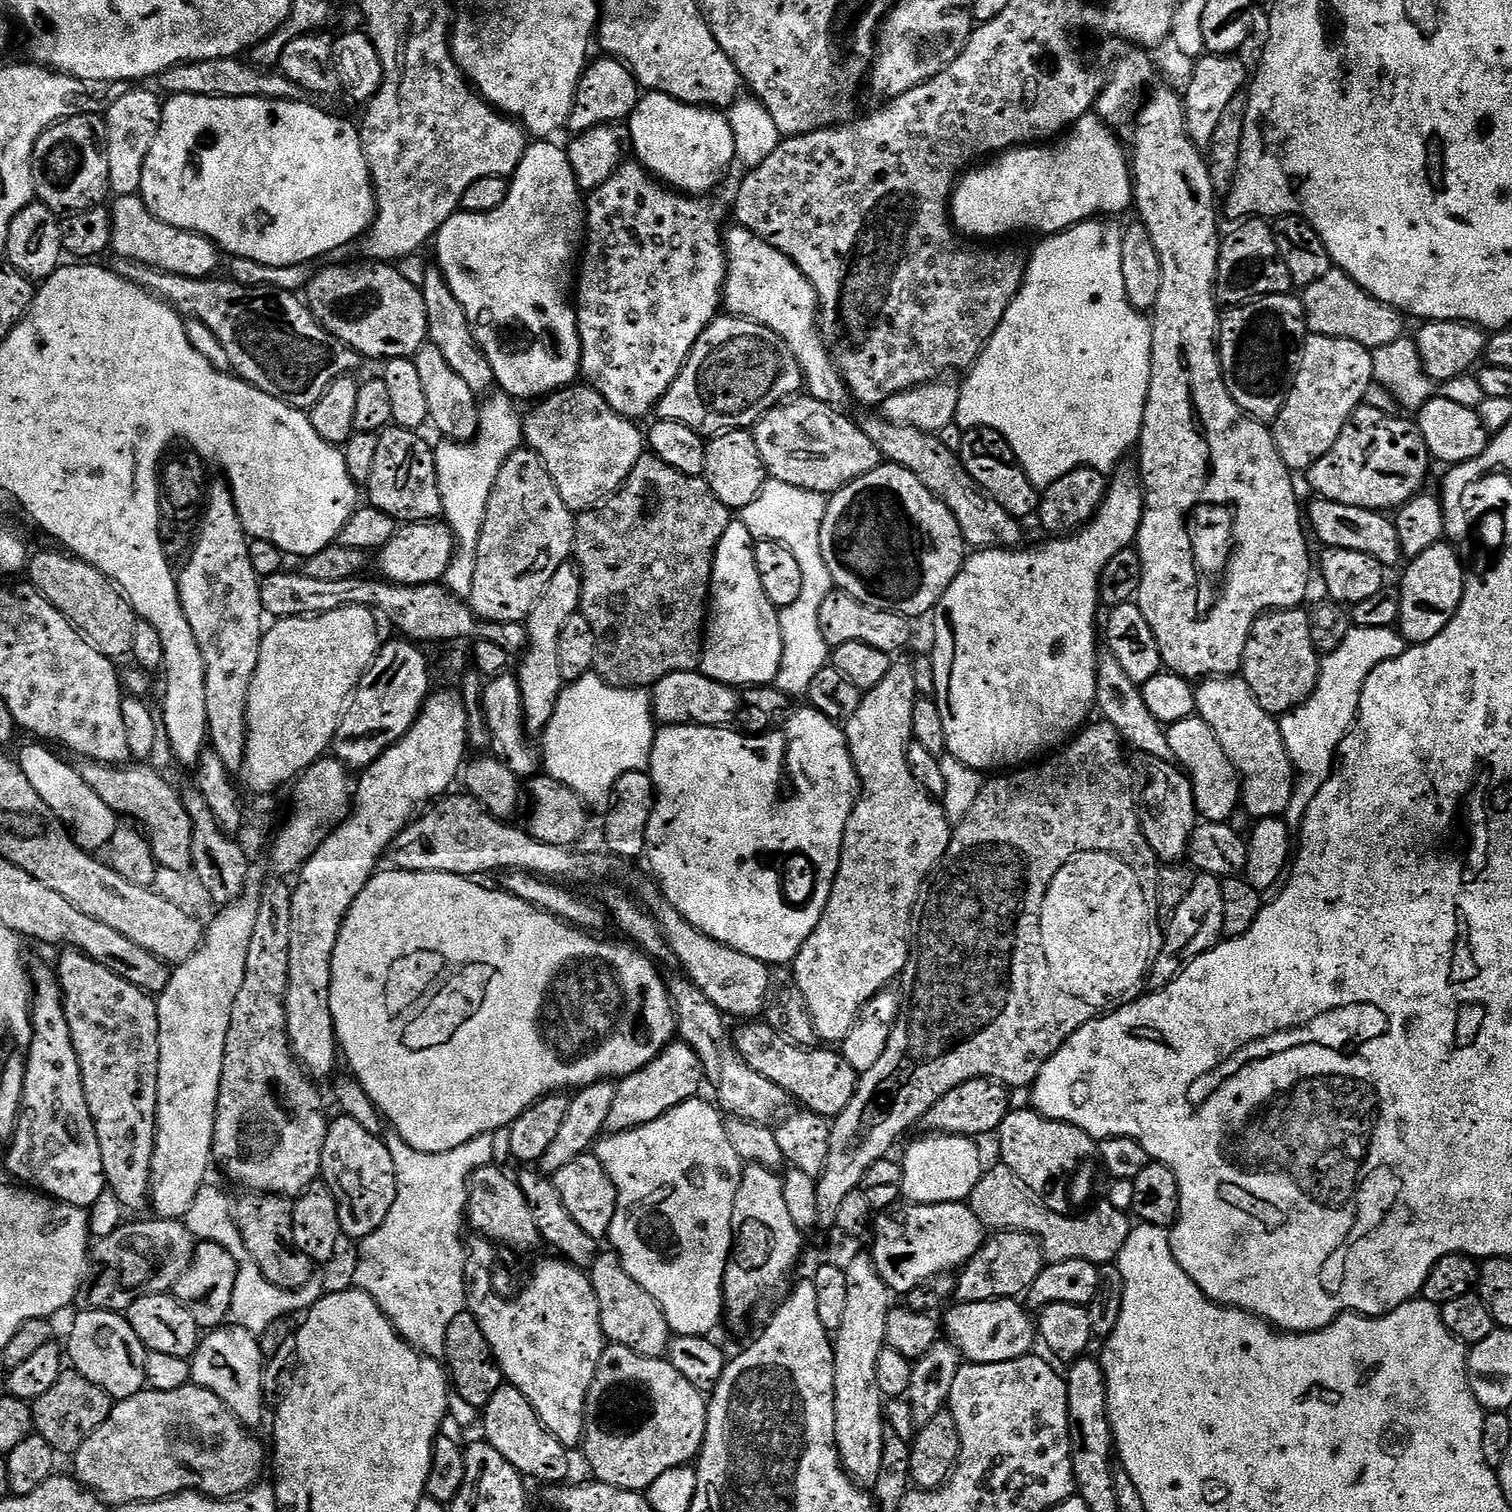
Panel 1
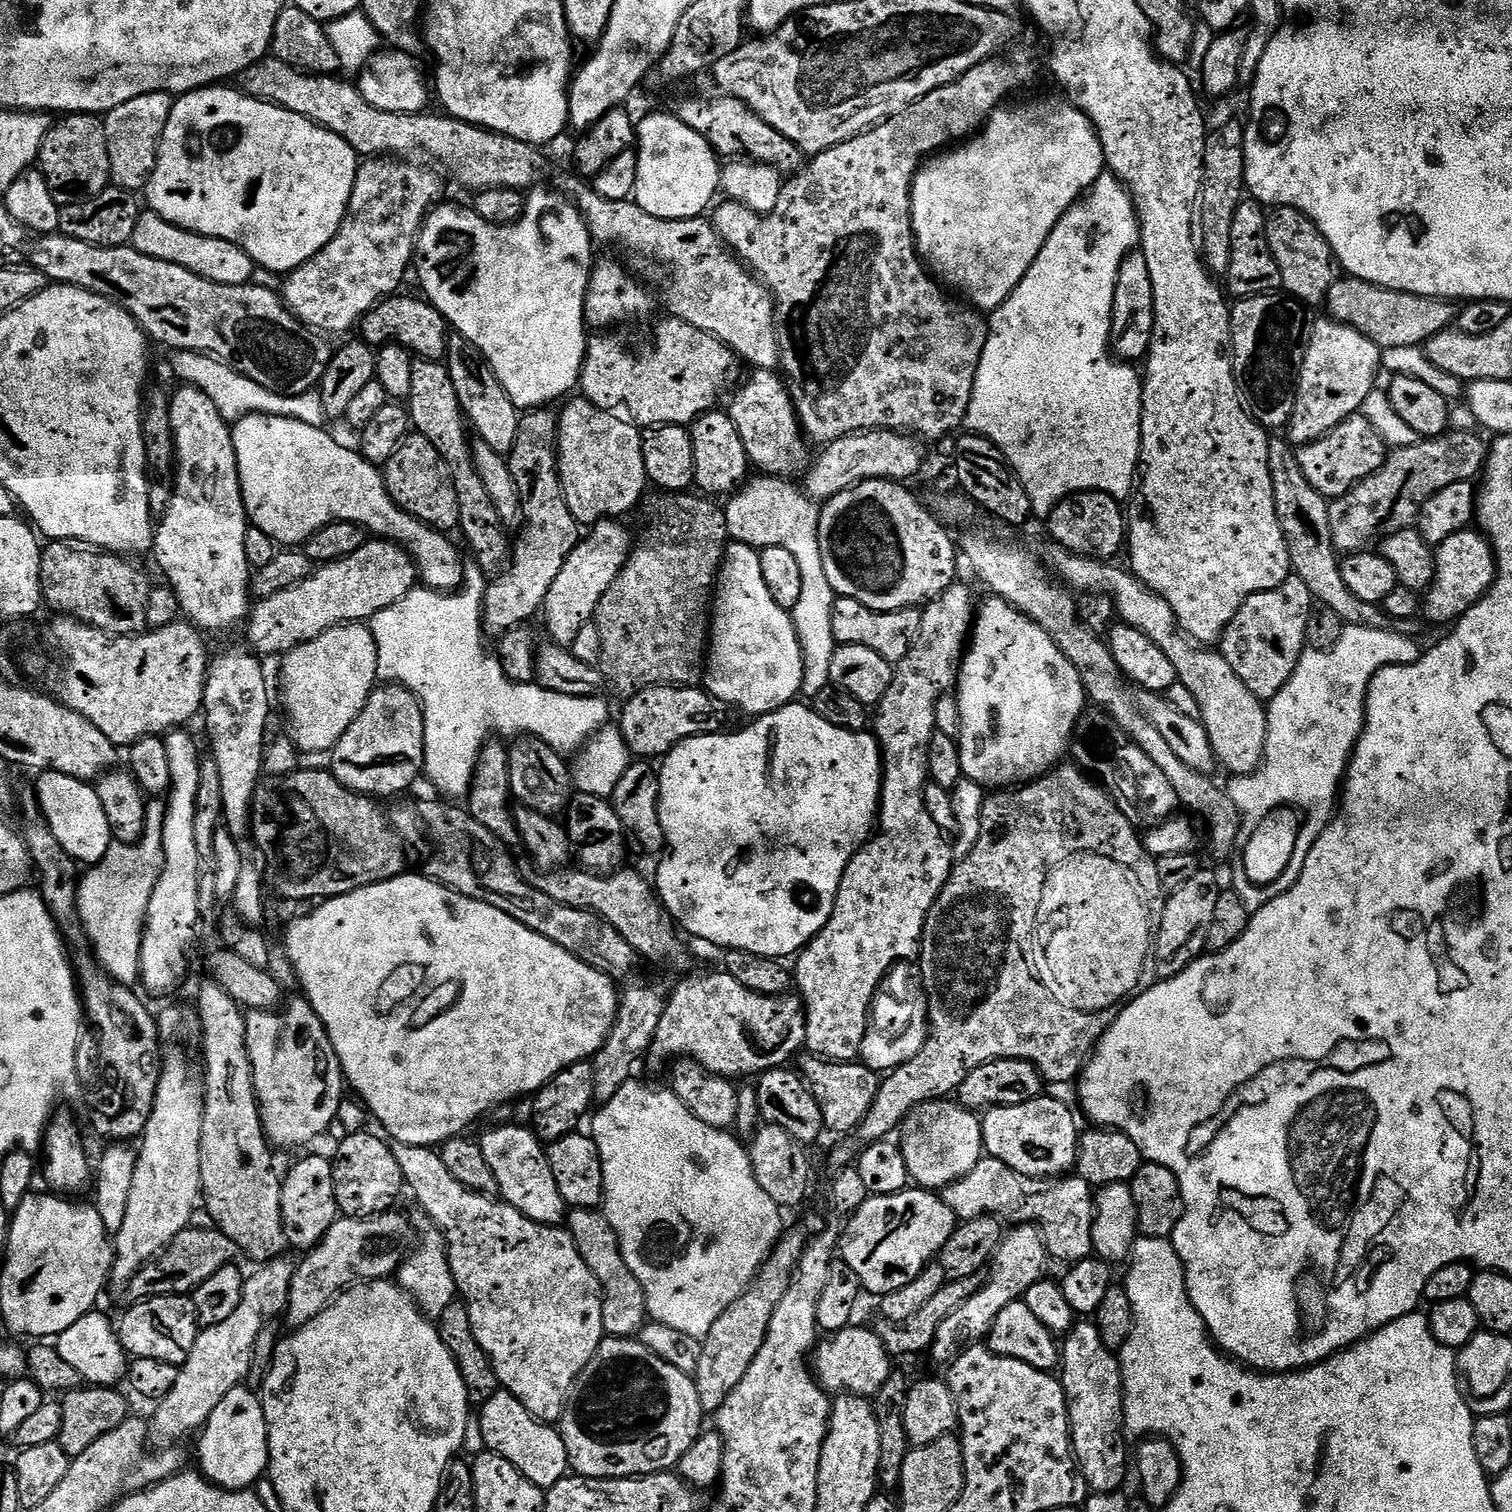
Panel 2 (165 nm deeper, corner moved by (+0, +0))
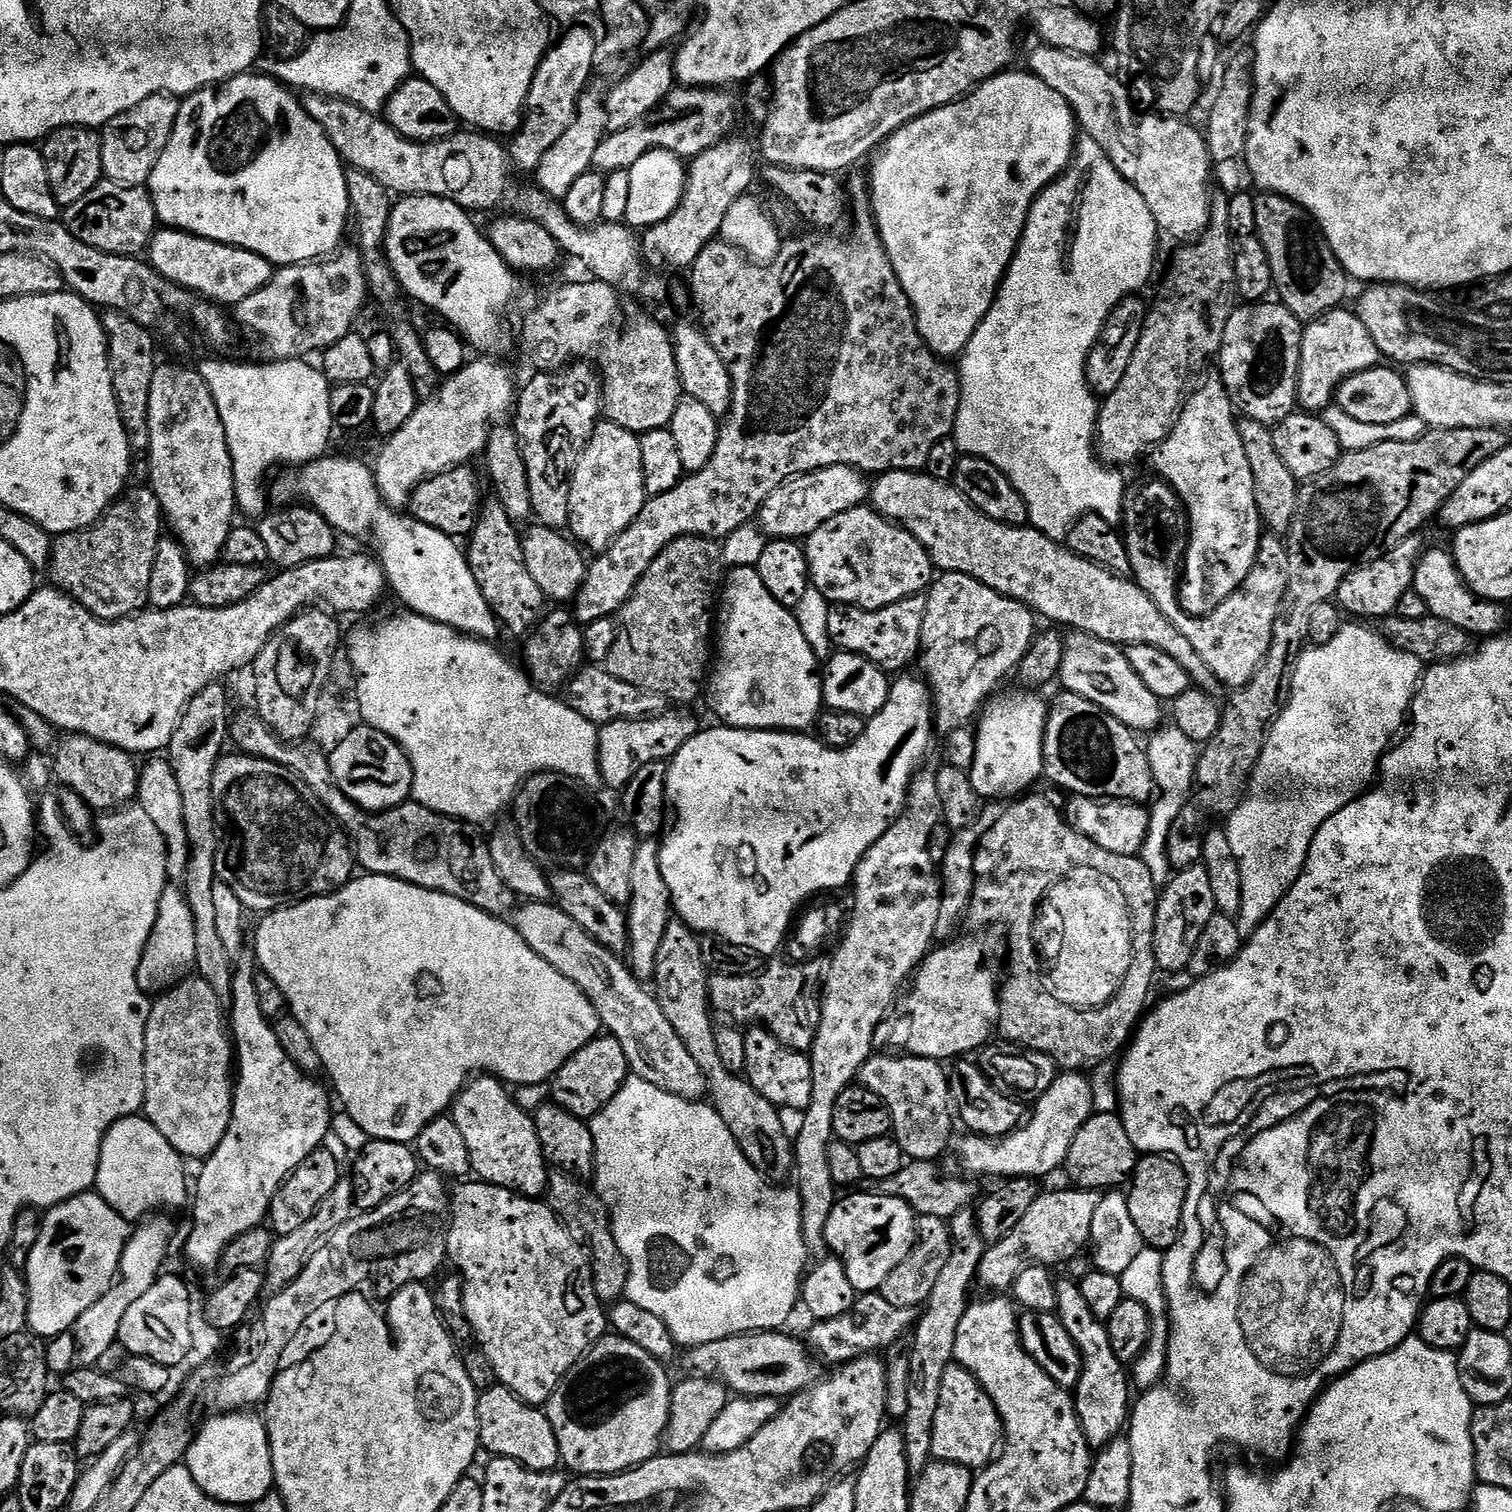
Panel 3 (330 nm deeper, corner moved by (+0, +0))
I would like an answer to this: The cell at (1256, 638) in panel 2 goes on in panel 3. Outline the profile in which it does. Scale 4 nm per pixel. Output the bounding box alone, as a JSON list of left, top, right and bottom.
[1122,478,1290,690]

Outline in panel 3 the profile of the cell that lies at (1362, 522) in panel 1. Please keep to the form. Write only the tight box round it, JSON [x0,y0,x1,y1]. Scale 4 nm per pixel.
[1412,547,1505,638]

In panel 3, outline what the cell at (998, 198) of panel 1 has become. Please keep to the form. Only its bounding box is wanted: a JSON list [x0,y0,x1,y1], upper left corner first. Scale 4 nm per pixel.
[870,71,1078,358]

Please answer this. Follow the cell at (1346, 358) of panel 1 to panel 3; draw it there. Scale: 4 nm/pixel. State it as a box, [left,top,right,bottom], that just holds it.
[1298,310,1382,414]

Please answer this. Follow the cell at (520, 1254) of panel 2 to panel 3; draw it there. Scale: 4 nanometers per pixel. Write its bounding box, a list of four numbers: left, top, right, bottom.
[447,1182,606,1406]

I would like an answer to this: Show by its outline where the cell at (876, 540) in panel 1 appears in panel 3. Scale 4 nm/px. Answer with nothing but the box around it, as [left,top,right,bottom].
[806,506,934,608]

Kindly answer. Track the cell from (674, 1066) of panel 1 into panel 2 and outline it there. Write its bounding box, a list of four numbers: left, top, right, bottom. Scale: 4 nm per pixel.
[646,970,807,1078]

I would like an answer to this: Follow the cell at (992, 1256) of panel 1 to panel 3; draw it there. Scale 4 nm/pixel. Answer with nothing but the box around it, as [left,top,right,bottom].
[806,1292,917,1366]

